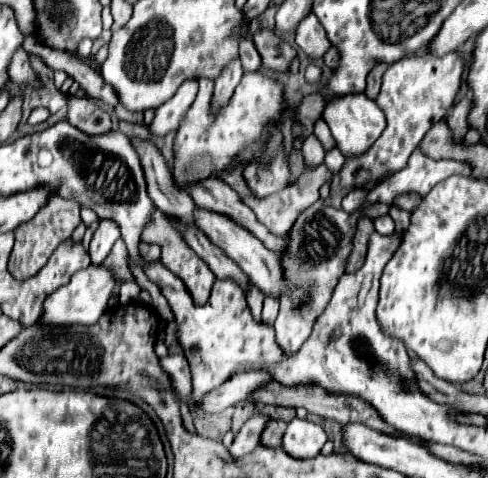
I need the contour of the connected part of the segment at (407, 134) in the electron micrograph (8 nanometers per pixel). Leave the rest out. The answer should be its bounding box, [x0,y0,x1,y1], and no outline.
[337,53,463,187]

